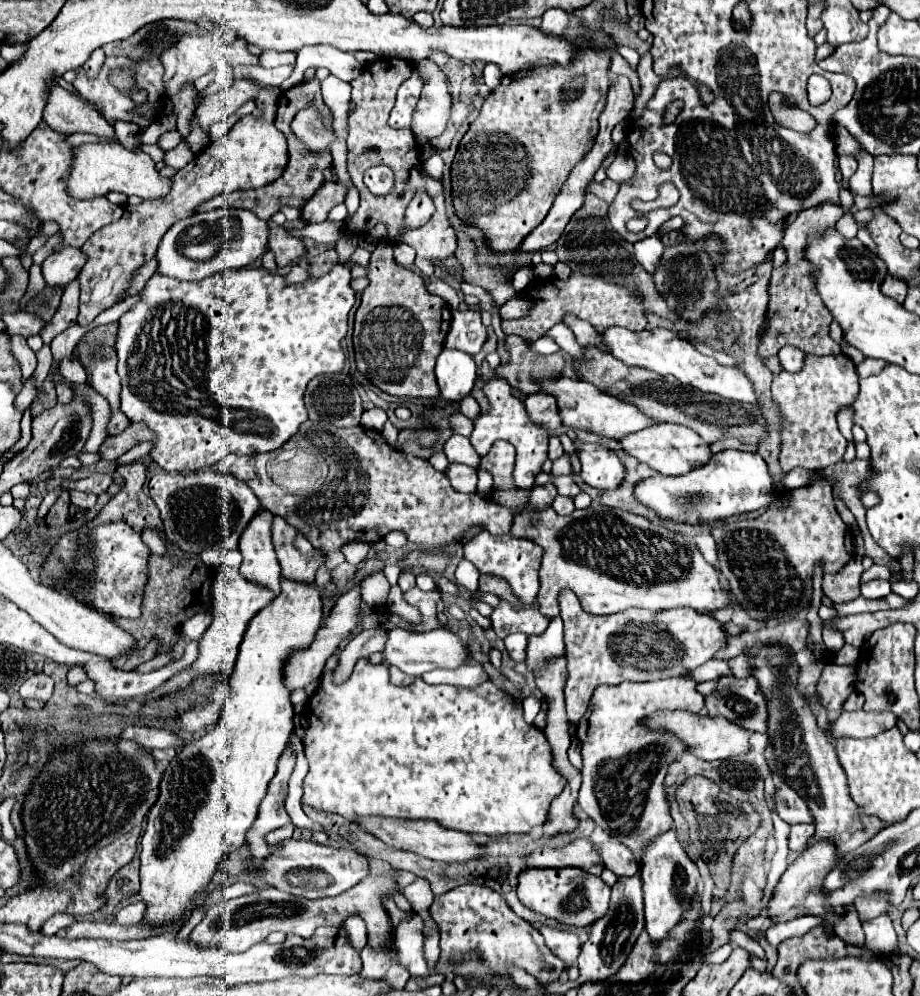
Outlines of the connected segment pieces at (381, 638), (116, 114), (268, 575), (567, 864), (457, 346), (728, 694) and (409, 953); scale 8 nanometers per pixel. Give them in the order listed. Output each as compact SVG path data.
M362 630L356 634L348 646L338 656L338 666L334 668L334 684L342 684L360 658L368 658L374 652L380 652L386 642L384 630Z
M108 56L96 78L88 78L84 68L78 68L78 76L72 82L72 86L78 90L78 94L82 98L86 98L88 102L94 102L96 110L106 118L106 122L110 126L114 126L114 122L118 122L118 120L124 120L124 122L134 122L140 128L148 128L152 124L152 116L136 112L134 110L136 104L130 98L118 94L118 90L114 90L106 82L106 74L114 66L122 66L128 62L132 62L132 60L126 56Z
M258 514L242 534L240 574L258 586L268 586L278 596L282 576L272 548L272 518L272 514Z
M574 840L558 850L536 850L534 854L526 856L526 862L532 868L580 868L594 876L600 876L604 870L602 856L588 840Z
M466 310L466 312L452 312L452 326L446 334L444 346L450 350L460 350L470 356L476 356L486 340L486 328L480 320L480 310Z
M720 676L716 690L704 700L708 716L724 716L750 732L766 732L766 700L752 676Z
M414 914L408 922L402 922L396 932L396 948L400 952L400 962L412 976L430 974L424 960L424 936L422 936L422 920Z

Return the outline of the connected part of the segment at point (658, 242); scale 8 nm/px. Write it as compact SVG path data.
M654 234L650 238L644 238L644 240L638 240L634 244L636 260L644 266L644 270L648 274L654 274L654 268L662 260L662 252L664 252L664 244L662 244L662 238L658 234Z

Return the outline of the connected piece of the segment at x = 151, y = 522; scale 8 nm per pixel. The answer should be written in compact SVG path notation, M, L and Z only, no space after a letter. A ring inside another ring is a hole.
M132 462L132 464L120 466L118 474L124 478L126 486L104 506L104 510L88 526L98 524L98 522L126 520L138 532L150 526L150 528L156 528L164 536L160 512L154 500L142 492L142 476L148 474L148 466L144 462Z

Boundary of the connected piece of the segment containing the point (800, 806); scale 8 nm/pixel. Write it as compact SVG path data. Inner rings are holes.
M780 784L776 788L774 808L784 822L810 822L810 810L806 802L788 784Z

